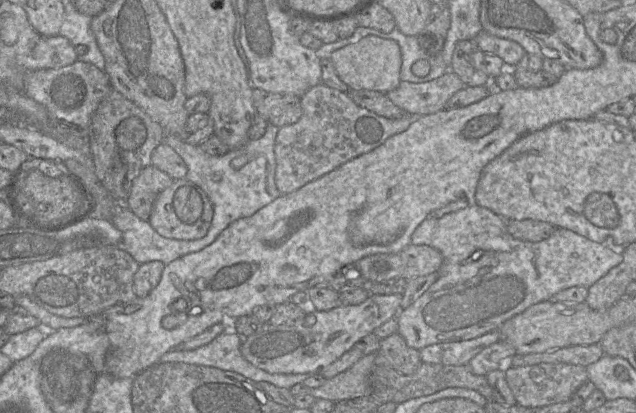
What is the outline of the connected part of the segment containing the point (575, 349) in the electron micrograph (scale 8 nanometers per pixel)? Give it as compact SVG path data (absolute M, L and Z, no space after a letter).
M599 343L591 345L572 345L543 353L526 355L515 354L512 357L501 360L499 370L505 373L511 367L541 363L565 363L587 367L597 362L604 354Z

